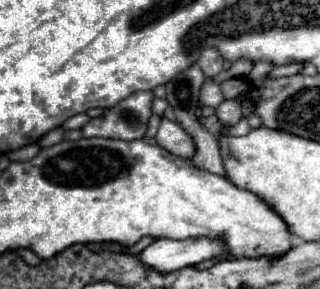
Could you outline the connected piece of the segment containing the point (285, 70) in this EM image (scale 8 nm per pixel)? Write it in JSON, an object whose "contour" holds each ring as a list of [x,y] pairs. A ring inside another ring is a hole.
{"contour":[[[300,63],[276,66],[270,73],[268,73],[268,76],[277,78],[294,75],[299,73],[303,67],[303,64]]]}

